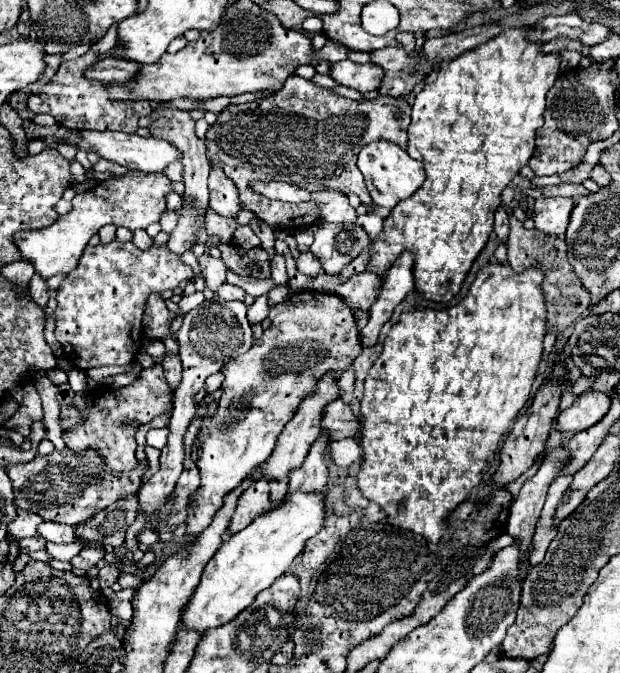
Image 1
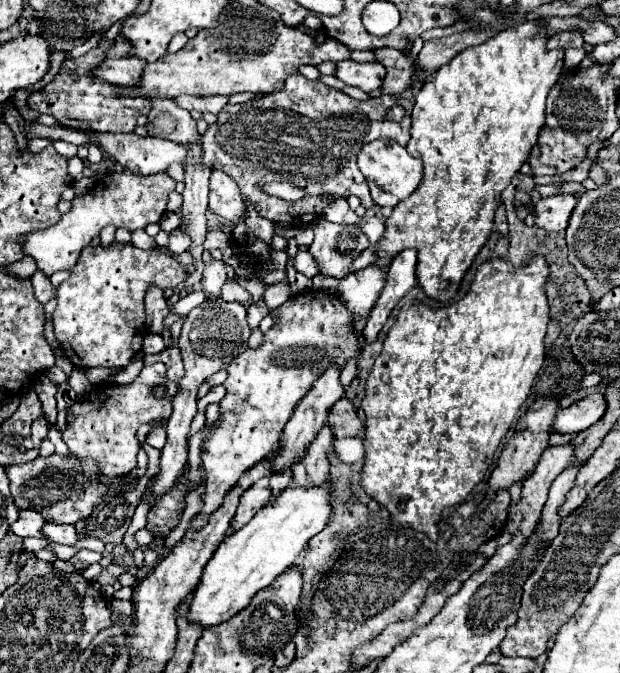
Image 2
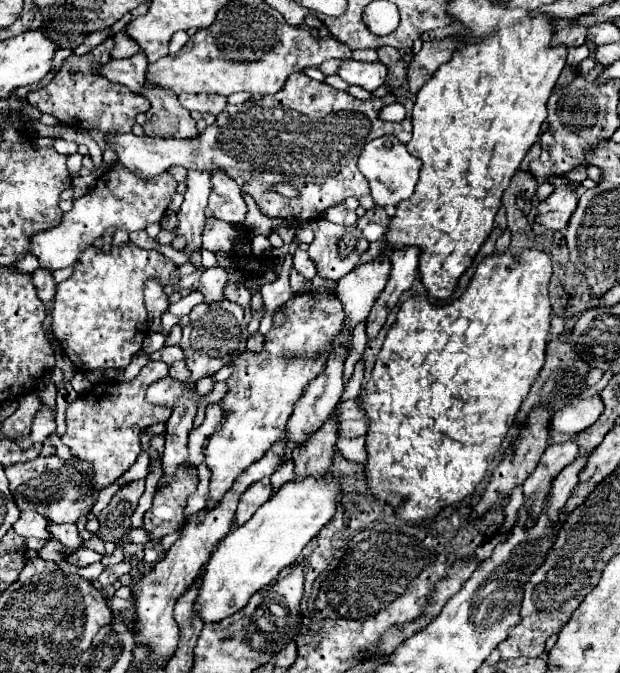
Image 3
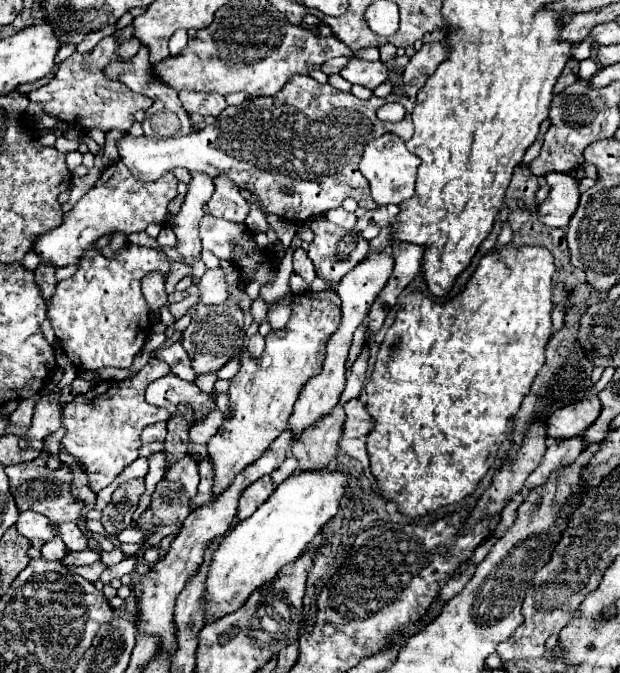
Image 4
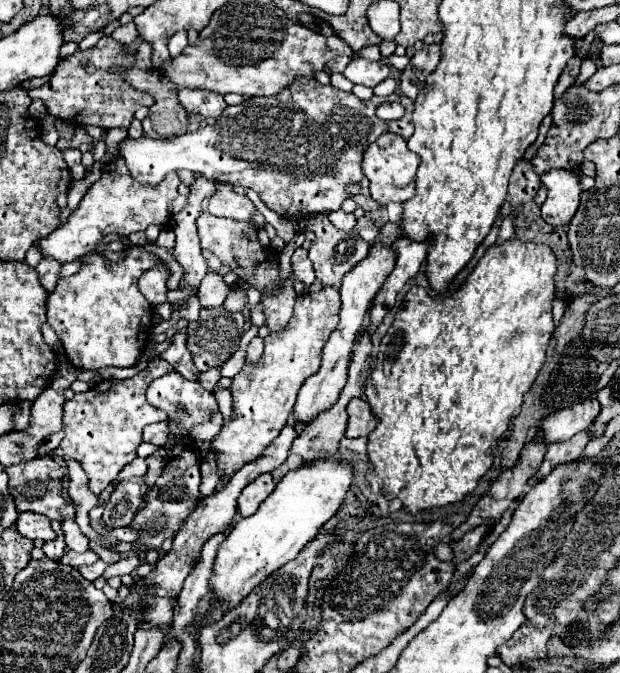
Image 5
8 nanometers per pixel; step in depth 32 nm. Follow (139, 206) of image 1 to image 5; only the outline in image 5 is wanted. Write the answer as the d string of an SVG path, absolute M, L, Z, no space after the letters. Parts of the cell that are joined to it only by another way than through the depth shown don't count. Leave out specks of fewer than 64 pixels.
M116 158L114 162L104 166L102 178L94 182L94 186L90 186L86 196L80 200L78 208L70 212L66 224L58 226L54 232L44 236L36 246L40 248L44 258L54 258L56 262L66 264L96 250L106 234L128 236L132 232L146 230L150 224L166 226L170 222L168 204L178 196L176 192L178 184L180 184L180 178L176 176L176 172L170 172L156 186L140 184L130 176L124 160Z

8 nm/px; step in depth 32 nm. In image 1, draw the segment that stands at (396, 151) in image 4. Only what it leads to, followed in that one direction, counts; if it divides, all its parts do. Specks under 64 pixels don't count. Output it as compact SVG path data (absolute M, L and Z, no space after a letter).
M384 140L366 144L358 154L358 168L364 174L368 192L376 206L394 208L400 200L410 198L424 184L424 168L418 160L410 158L406 150L396 148L396 144L388 144Z

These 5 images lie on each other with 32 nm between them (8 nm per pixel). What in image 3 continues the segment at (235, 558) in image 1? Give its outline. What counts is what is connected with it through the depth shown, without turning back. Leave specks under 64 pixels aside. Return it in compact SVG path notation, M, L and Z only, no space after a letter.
M324 476L324 480L292 480L262 504L244 526L234 528L234 532L218 544L204 568L200 592L194 602L196 616L204 624L214 624L236 614L244 604L248 604L254 592L268 586L282 568L292 566L306 544L334 516L336 496L340 492L338 484L340 480L334 476Z

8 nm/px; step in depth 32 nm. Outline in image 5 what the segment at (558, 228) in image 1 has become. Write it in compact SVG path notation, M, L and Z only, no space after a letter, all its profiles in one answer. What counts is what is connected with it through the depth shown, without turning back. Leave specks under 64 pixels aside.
M552 170L540 176L548 188L548 198L540 206L540 216L552 226L566 226L580 204L580 178L574 172Z

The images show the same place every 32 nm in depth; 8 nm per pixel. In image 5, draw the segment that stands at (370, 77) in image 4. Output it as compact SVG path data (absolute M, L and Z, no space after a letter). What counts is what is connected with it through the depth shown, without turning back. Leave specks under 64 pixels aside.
M354 56L350 60L350 64L344 68L342 72L352 84L362 84L362 86L368 86L368 88L374 88L378 86L380 82L384 82L390 74L390 66L384 62L384 60L378 60L378 62L370 62L370 60L364 60L364 58L358 58Z

